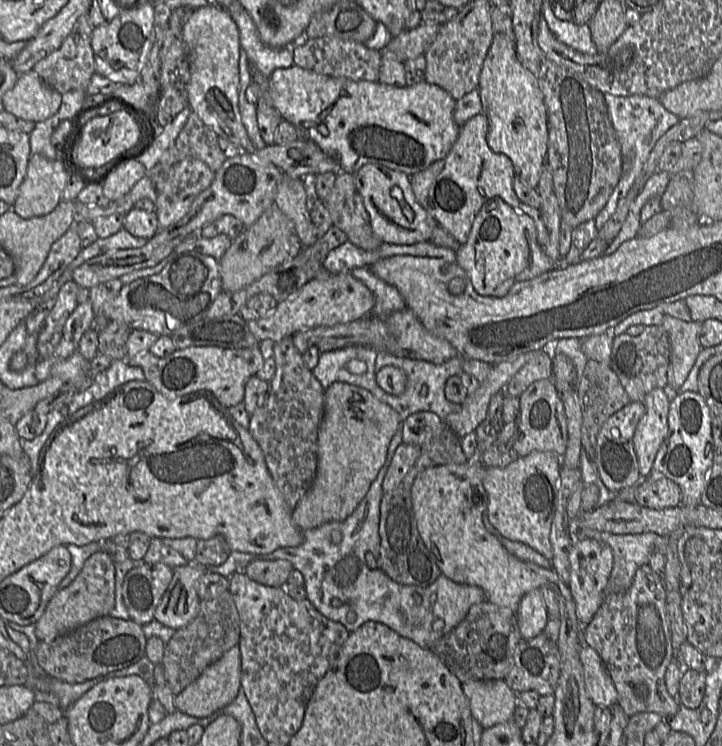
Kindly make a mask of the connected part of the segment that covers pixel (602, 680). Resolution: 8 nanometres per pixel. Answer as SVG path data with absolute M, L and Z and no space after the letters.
M589 646L579 651L584 671L587 692L598 708L612 708L617 703L618 693L613 680L599 654Z

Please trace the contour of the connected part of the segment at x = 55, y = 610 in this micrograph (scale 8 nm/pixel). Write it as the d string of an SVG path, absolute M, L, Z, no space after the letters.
M96 552L84 563L74 581L65 589L58 590L48 602L43 614L34 624L38 641L50 642L65 633L96 618L109 615L115 605L115 566L107 552Z

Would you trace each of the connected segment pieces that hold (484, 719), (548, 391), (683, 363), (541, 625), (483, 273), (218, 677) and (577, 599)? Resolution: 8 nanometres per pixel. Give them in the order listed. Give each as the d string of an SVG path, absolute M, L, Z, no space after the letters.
M505 680L471 681L462 684L472 716L483 729L514 719L519 694Z
M551 378L532 383L519 397L519 425L512 449L519 457L534 451L550 451L563 456L568 441L563 399Z
M666 317L662 326L668 333L671 345L667 384L679 390L693 367L702 346L699 342L703 322L683 321Z
M539 589L525 594L515 612L523 640L536 637L544 631L548 613Z
M494 197L483 204L475 216L466 242L456 251L456 263L466 271L479 295L491 297L503 297L515 283L533 279L560 267L559 263L546 255L538 243L533 219L515 210L500 197Z
M237 645L229 649L221 658L211 664L200 677L188 685L174 698L177 711L196 718L206 718L231 704L241 688L241 654Z
M578 538L574 541L569 554L570 579L568 587L576 605L576 615L581 626L587 626L598 610L613 566L612 549L595 539Z

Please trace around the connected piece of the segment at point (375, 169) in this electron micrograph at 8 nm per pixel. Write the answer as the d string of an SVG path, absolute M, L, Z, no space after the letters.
M371 163L363 165L354 175L356 192L363 199L374 233L383 243L413 245L430 241L437 221L417 202L407 174Z

